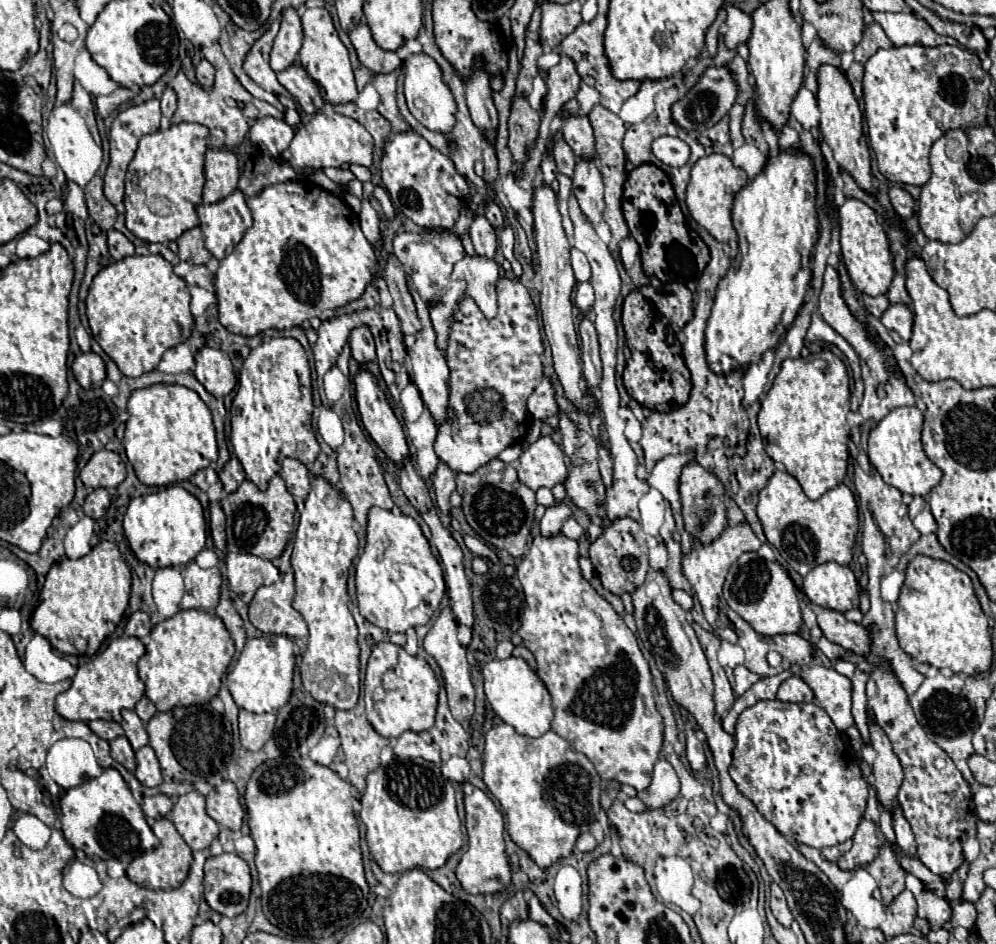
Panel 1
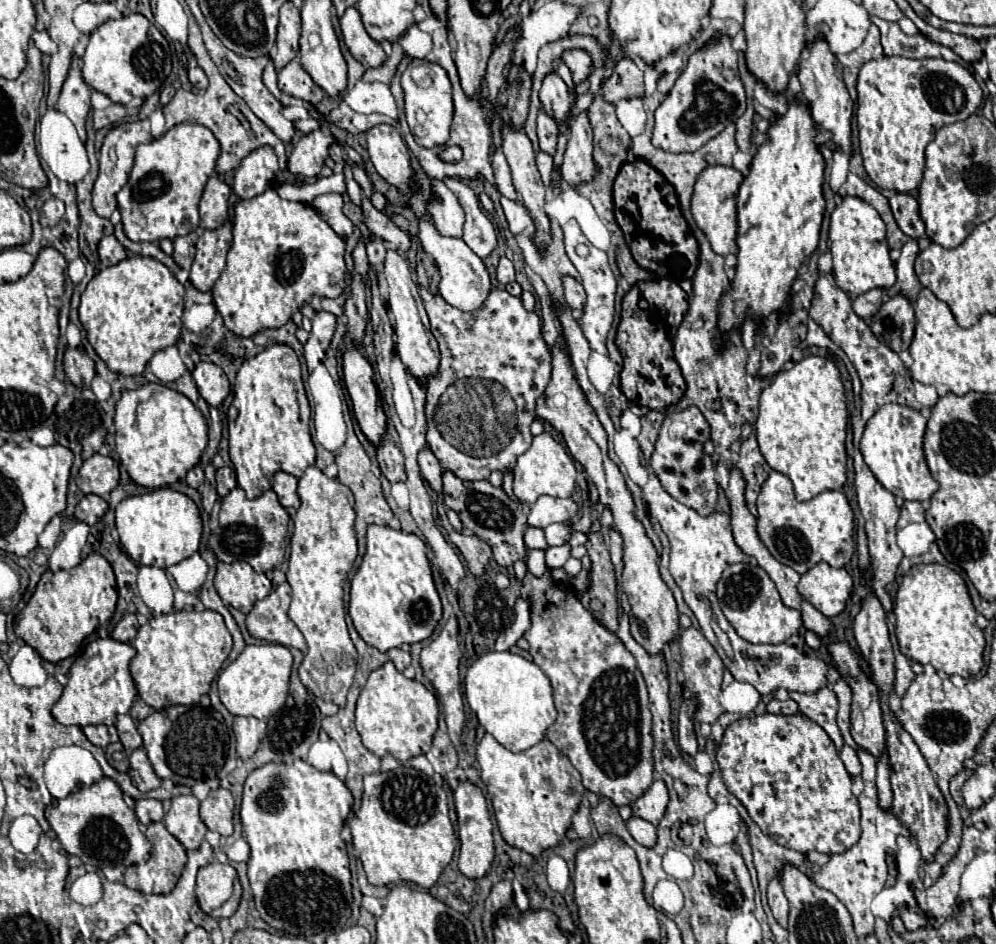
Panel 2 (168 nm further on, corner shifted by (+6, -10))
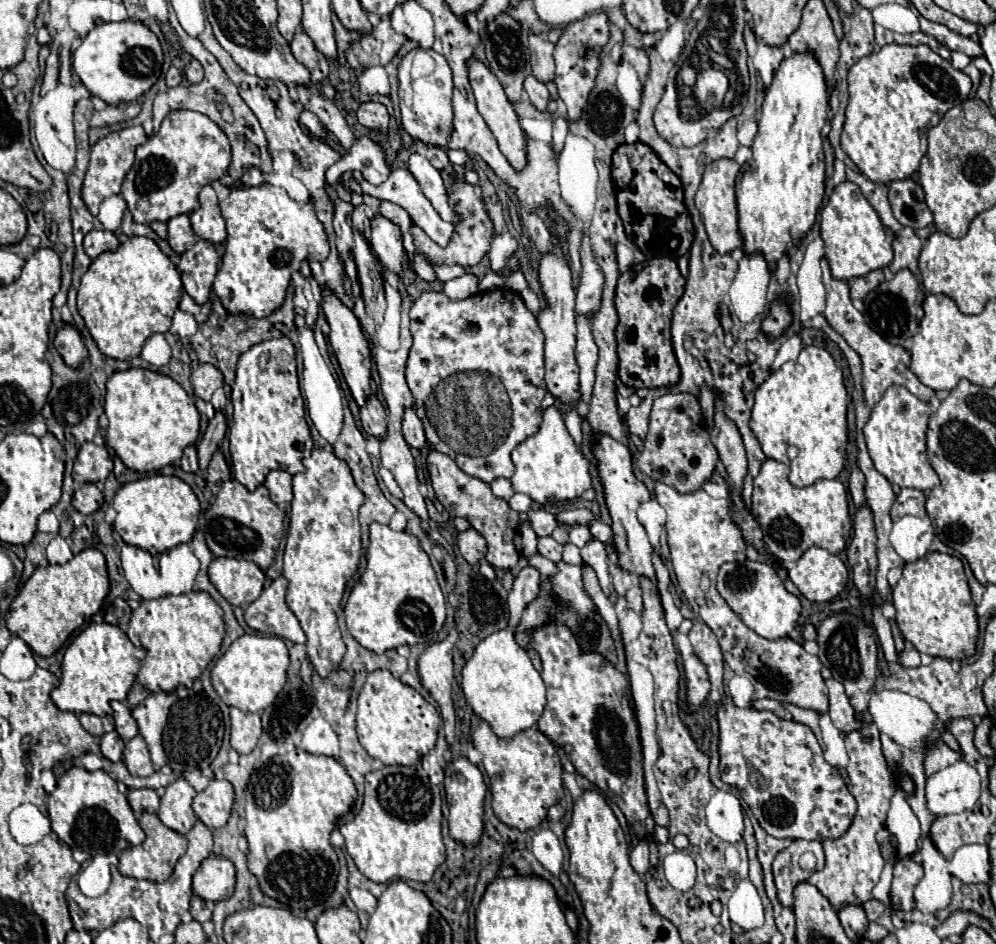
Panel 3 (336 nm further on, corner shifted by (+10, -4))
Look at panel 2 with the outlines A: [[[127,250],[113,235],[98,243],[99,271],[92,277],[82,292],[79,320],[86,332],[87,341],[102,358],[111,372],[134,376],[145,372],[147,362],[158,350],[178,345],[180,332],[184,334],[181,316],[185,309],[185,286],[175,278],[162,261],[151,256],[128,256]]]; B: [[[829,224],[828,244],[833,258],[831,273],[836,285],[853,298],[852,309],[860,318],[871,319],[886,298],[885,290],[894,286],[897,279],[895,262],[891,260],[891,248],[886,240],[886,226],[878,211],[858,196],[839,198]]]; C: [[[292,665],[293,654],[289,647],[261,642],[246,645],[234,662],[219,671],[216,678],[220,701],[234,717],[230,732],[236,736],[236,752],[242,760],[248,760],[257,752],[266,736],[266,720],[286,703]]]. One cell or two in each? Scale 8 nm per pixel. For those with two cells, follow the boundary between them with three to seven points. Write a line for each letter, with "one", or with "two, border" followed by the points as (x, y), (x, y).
A: two, border (126, 257), (112, 265), (99, 269)
B: two, border (884, 291), (880, 287), (873, 287), (853, 298)
C: two, border (234, 717), (236, 715), (243, 715), (263, 718), (265, 720)

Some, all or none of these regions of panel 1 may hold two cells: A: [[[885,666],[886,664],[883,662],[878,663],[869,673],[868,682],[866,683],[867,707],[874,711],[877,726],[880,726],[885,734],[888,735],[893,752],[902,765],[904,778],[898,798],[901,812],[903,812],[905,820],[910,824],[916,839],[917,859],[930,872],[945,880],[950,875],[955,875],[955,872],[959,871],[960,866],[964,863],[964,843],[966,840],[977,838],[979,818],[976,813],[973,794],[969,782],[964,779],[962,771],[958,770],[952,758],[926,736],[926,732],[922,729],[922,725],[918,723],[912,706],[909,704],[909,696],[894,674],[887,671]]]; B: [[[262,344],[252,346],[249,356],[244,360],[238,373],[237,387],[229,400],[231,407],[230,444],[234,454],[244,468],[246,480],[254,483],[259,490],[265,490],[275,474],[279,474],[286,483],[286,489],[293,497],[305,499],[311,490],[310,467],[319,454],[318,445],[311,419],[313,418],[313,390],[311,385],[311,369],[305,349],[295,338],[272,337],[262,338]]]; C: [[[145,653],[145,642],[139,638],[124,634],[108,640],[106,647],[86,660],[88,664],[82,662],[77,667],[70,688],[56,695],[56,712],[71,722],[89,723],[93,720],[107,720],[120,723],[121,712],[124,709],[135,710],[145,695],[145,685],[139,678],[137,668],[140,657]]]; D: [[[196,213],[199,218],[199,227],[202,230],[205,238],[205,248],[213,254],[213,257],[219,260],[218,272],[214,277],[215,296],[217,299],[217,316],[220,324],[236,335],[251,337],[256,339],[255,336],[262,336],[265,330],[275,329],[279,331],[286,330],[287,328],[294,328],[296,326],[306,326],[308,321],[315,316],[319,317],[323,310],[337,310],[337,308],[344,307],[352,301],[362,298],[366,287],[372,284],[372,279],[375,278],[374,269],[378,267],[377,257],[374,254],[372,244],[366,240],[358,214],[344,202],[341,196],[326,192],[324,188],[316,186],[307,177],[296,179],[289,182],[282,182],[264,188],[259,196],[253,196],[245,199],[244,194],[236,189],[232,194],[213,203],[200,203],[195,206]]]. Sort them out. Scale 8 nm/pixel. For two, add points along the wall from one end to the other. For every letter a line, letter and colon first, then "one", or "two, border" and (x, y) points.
A: one
B: two, border (309, 468), (298, 459), (287, 457), (281, 463), (278, 470), (279, 473)
C: one
D: two, border (246, 199), (245, 202), (251, 214), (252, 224), (231, 251), (219, 261)

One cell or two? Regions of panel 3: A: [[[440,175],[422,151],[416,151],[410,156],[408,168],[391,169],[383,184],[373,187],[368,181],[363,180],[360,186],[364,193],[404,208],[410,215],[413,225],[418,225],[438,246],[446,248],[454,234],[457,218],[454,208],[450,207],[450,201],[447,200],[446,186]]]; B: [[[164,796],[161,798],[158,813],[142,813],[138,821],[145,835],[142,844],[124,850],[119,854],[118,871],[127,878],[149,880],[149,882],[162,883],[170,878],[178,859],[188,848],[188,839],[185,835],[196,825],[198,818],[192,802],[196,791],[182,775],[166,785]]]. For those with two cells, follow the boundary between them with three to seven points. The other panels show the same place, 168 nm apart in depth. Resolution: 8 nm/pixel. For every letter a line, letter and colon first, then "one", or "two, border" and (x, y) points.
A: two, border (406, 169), (413, 175), (421, 193), (435, 211), (445, 221), (454, 223)
B: two, border (157, 813), (157, 817), (165, 825), (184, 835)

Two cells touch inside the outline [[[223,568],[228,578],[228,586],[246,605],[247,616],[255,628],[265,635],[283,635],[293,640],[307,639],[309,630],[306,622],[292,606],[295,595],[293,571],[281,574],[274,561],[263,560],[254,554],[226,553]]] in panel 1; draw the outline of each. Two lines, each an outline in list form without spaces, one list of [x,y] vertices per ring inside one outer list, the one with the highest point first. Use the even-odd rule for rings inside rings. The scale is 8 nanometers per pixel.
[[[226,553],[223,568],[231,591],[246,605],[249,605],[260,586],[274,584],[282,577],[276,562],[248,553]]]
[[[293,571],[286,572],[274,584],[260,586],[248,605],[247,616],[265,635],[283,635],[293,640],[307,639],[306,622],[292,606],[295,595]]]

